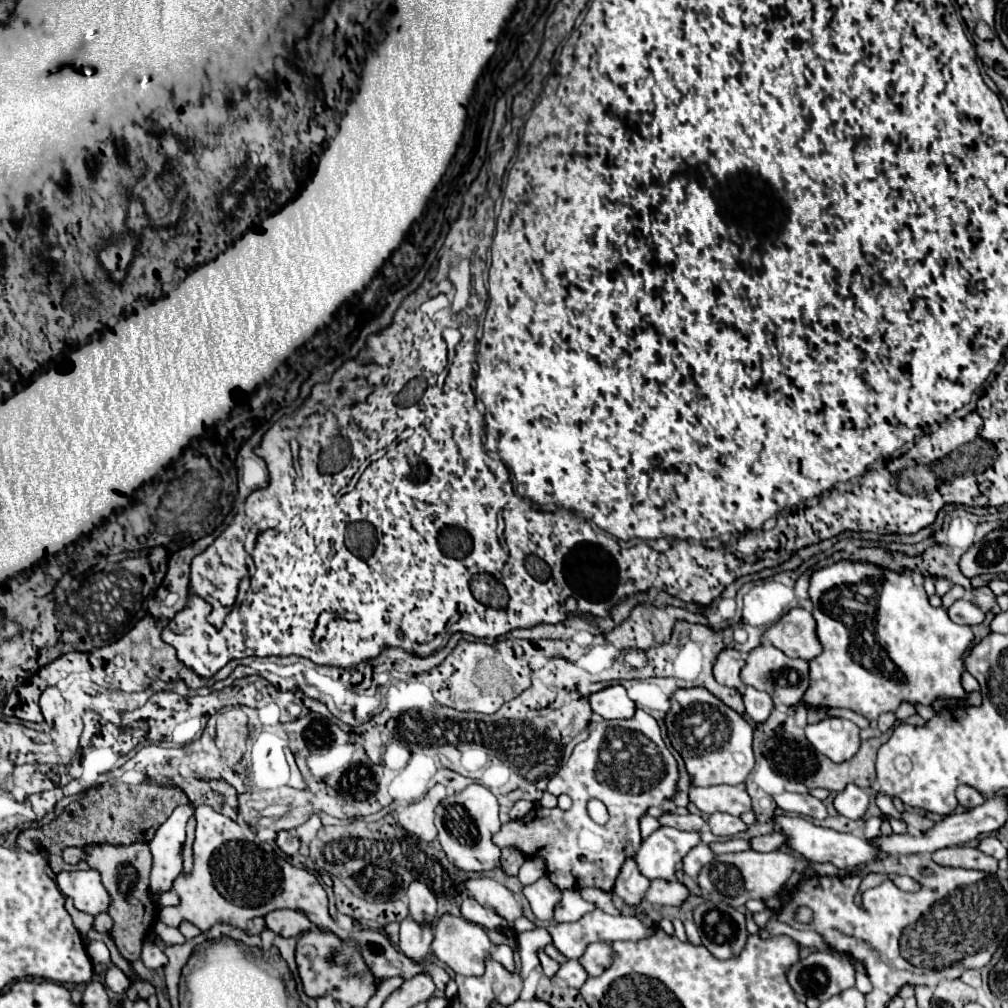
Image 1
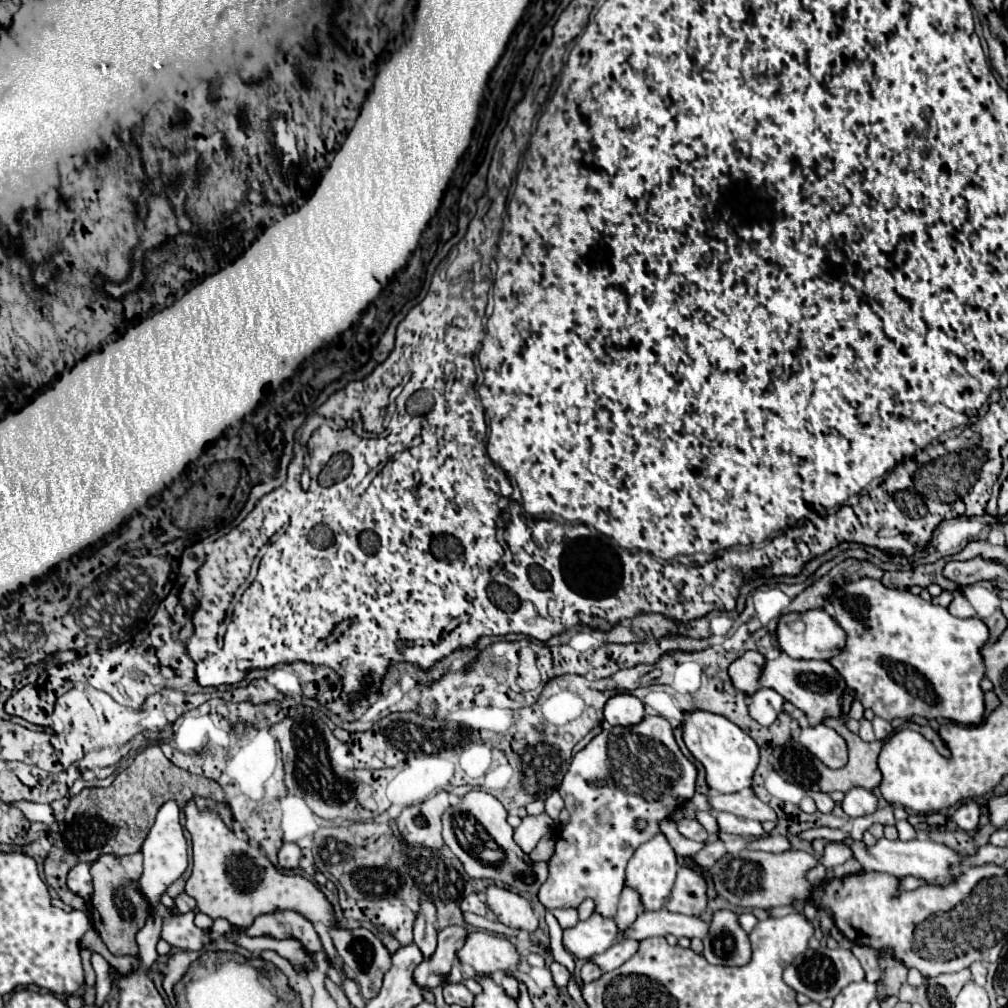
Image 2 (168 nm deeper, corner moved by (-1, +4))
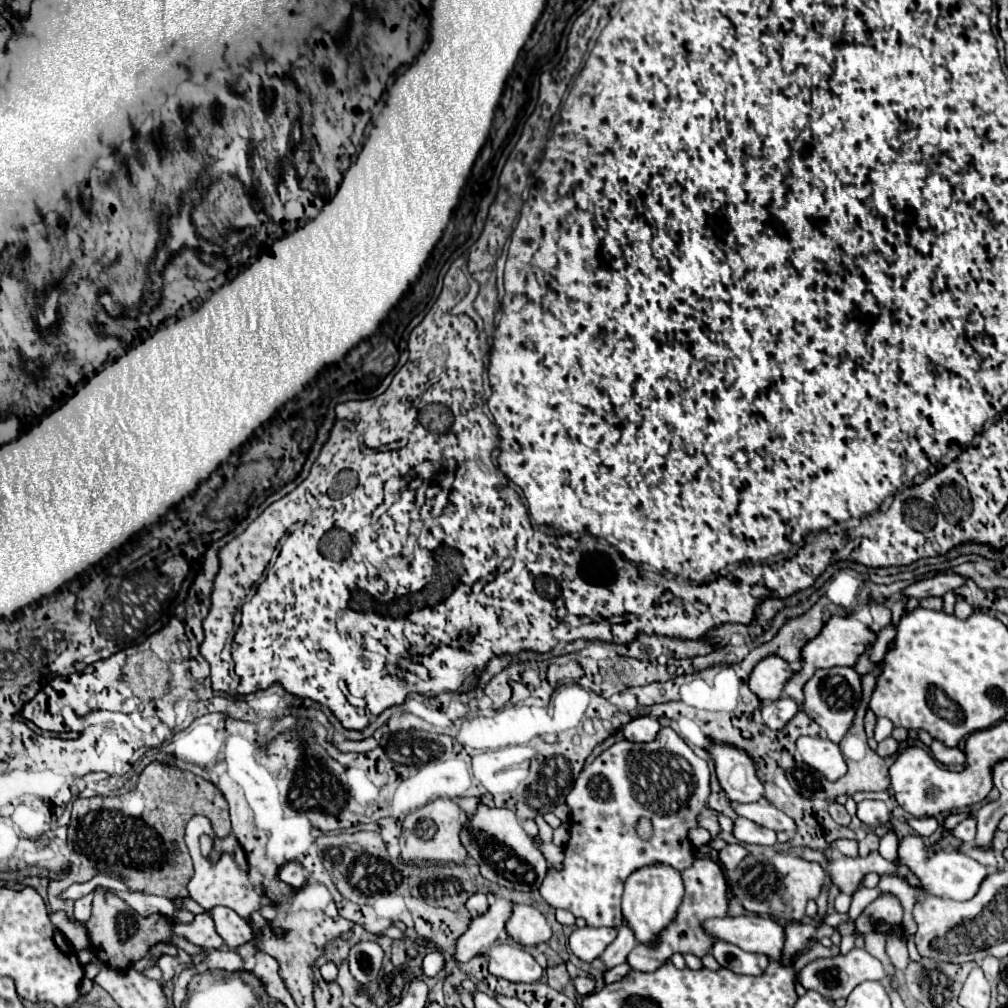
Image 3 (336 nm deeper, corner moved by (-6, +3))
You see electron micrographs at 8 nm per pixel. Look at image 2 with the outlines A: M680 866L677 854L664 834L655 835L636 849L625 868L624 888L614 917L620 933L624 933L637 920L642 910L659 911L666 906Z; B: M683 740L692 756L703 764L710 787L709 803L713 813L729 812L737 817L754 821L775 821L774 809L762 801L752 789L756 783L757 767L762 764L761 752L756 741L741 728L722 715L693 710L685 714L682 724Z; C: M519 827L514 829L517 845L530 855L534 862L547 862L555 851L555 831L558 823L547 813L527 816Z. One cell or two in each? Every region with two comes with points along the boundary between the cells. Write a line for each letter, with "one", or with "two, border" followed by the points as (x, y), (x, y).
A: two, border (624, 886), (632, 888), (637, 893), (642, 909)
B: two, border (751, 788), (746, 787), (740, 791), (728, 793), (710, 790)
C: two, border (552, 835), (550, 833), (544, 835), (528, 854)

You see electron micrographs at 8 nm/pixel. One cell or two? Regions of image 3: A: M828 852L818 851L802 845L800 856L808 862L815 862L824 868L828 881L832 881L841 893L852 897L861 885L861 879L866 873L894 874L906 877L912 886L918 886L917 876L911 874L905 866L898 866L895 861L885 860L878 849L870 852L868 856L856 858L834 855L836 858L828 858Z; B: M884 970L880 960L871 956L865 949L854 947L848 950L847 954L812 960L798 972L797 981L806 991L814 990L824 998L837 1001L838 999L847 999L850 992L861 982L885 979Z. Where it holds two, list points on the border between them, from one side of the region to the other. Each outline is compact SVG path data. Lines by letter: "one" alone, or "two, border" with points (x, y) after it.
A: one
B: one

